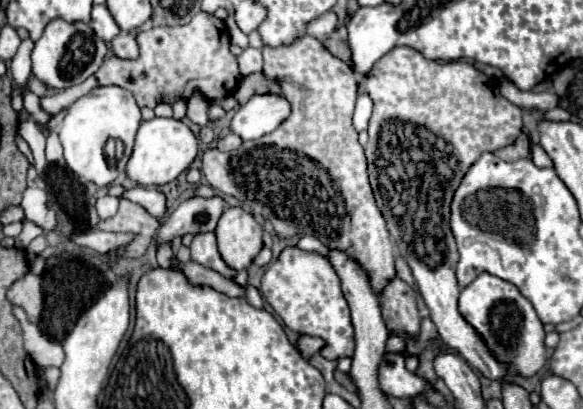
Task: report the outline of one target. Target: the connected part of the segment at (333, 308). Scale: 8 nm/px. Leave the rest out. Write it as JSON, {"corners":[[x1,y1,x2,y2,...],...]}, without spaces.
{"corners":[[286,248,280,258,268,266,262,276,262,296,294,332,318,336,326,342,322,356,336,360,354,354,354,328,350,322,348,302,344,300,338,274,330,272,330,262,318,254,300,248]]}

